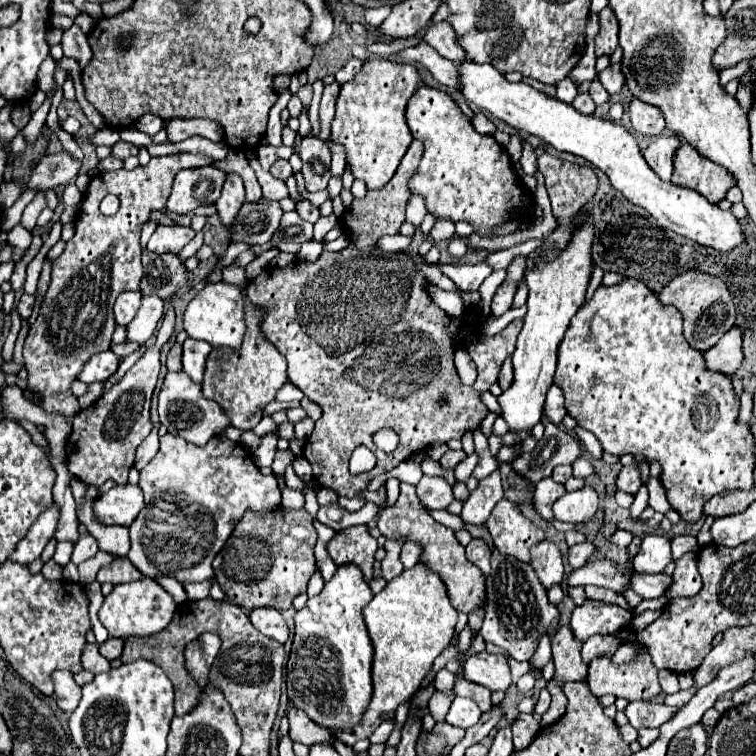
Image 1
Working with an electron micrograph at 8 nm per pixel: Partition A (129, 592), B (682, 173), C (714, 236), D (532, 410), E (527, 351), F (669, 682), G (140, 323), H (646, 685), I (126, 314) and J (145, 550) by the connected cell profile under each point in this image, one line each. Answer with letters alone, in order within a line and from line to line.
A
B
C
D E
F
G
H
I
J

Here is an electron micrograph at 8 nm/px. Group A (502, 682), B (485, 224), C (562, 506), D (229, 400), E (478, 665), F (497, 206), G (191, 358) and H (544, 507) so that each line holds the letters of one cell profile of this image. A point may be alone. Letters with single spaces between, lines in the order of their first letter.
A E
B F
C
D
G
H

